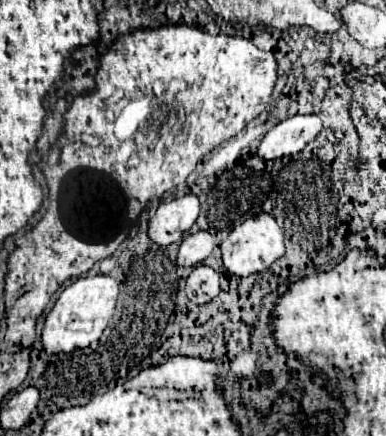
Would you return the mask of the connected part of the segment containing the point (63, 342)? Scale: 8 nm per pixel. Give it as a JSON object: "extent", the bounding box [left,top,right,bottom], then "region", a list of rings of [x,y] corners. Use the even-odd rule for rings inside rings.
{"extent":[41,274,119,354],"region":[[[105,274],[85,276],[85,278],[71,282],[59,294],[53,310],[45,318],[45,326],[43,326],[43,334],[41,334],[45,352],[47,354],[73,352],[77,348],[87,348],[91,342],[99,340],[115,312],[117,294],[119,294],[117,282]]]}

